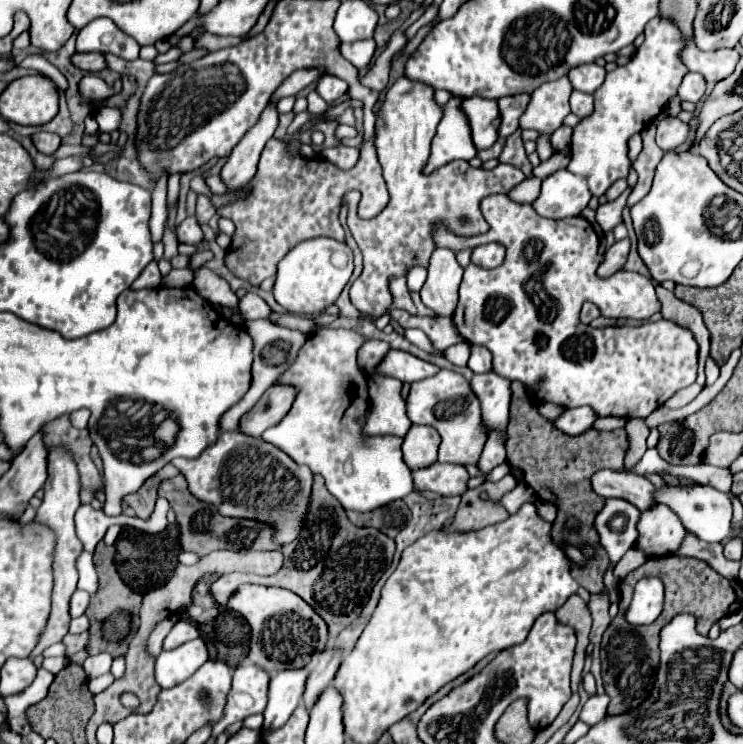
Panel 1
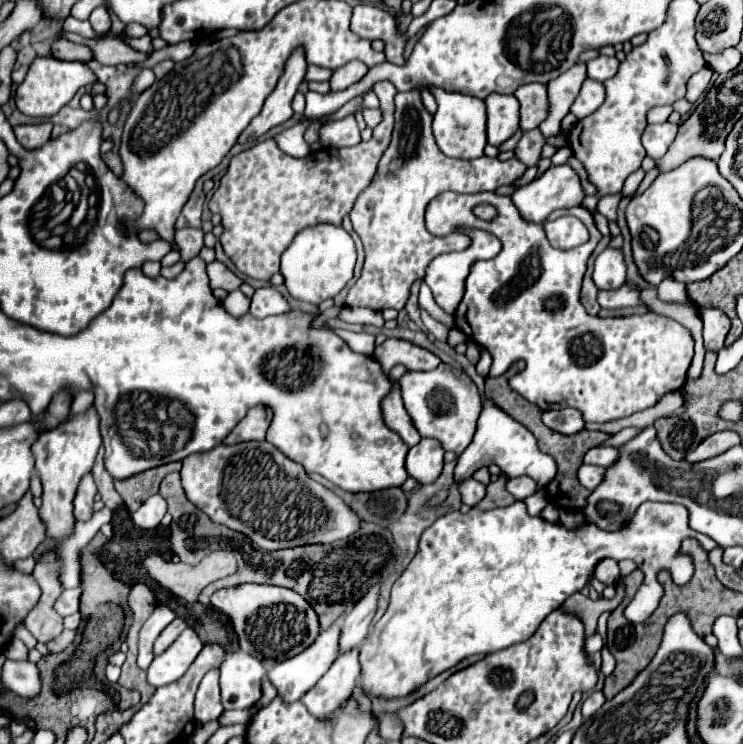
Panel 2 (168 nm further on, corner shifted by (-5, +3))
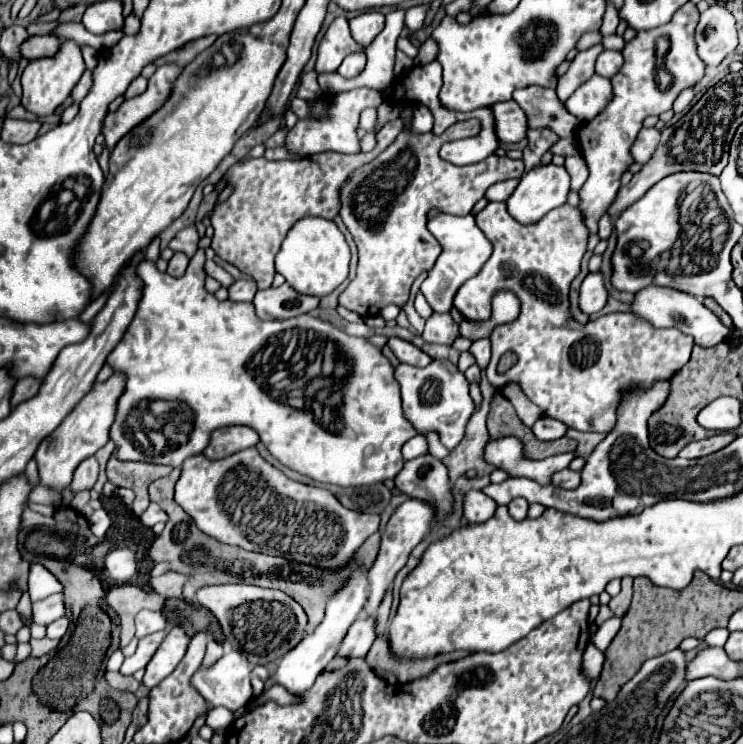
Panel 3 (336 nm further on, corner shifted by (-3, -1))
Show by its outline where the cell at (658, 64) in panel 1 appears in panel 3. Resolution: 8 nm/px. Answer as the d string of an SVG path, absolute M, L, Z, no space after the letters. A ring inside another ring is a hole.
M689 1L673 15L673 19L667 25L661 25L649 31L639 31L637 37L625 45L623 49L625 63L621 71L611 79L613 99L607 103L601 115L577 127L575 141L589 167L589 179L579 191L579 197L581 197L579 211L583 213L589 233L597 231L599 217L607 211L611 201L617 197L617 189L621 187L623 173L629 171L629 167L633 165L633 157L629 155L629 149L641 129L643 119L649 115L661 115L663 111L669 111L677 95L699 81L699 77L695 77L693 73L695 63L687 55L669 53L665 57L663 67L657 65L657 55L655 55L655 43L695 43L693 33L695 33L697 21L699 21L699 11L695 3Z

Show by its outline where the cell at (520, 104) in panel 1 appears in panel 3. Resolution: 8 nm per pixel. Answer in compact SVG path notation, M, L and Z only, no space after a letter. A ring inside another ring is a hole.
M525 87L513 93L513 99L527 115L529 129L553 129L559 137L571 137L575 131L575 117L563 107L557 93L547 87Z

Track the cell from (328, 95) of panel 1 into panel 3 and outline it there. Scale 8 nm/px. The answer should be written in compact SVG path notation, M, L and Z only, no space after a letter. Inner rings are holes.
M351 53L343 59L341 67L337 69L339 75L351 79L351 77L357 77L361 71L365 69L365 55L363 53Z

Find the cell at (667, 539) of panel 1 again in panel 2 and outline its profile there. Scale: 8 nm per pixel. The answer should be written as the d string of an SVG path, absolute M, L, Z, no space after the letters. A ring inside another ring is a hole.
M521 501L489 511L477 507L469 509L469 513L451 511L423 531L417 555L391 589L387 613L375 623L373 633L361 647L359 661L363 689L369 695L385 699L401 697L469 655L487 655L529 639L551 611L561 607L567 597L587 585L595 565L603 557L633 559L637 567L643 567L643 573L651 577L657 577L661 569L667 569L677 585L685 585L693 577L691 557L679 553L685 537L699 539L707 551L719 547L711 537L689 527L689 511L677 503L643 503L631 521L617 531L599 529L589 521L577 529L567 529L561 523L549 523L541 517L527 515Z

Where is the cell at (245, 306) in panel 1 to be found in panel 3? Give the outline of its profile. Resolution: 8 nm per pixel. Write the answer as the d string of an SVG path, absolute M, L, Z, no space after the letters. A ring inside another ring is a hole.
M283 283L281 287L269 287L269 289L257 291L253 297L253 305L259 319L283 321L283 319L297 317L297 315L317 309L319 299L295 293L293 287Z

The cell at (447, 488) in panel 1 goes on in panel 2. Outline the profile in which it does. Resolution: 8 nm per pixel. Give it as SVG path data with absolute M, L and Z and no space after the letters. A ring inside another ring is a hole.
M473 477L467 479L467 481L461 481L461 483L459 483L459 491L461 491L461 495L463 495L463 503L469 505L469 507L475 507L475 505L487 495L485 485L479 483L479 481L475 481Z

